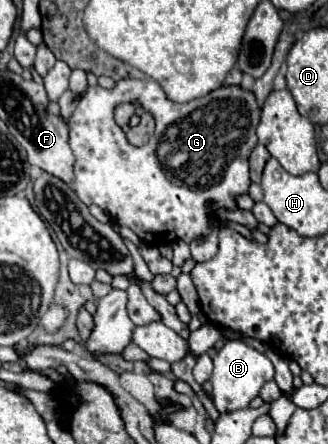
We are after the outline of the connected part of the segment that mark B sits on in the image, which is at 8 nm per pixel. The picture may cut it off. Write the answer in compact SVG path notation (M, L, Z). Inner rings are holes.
M226 341L226 345L214 357L214 375L210 379L216 409L220 413L226 413L248 407L248 403L258 395L262 385L270 379L274 379L274 365L264 353L252 349L244 341Z

